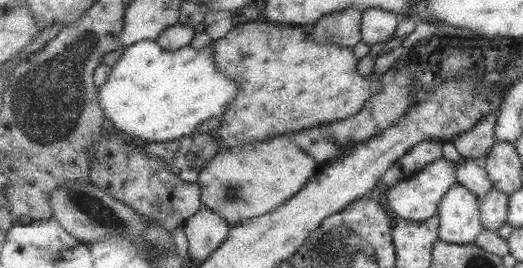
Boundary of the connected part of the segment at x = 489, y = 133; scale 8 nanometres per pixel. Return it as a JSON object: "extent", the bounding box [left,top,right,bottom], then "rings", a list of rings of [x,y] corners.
{"extent":[453,112,498,161],"rings":[[[498,112],[490,114],[481,121],[472,131],[461,134],[453,141],[460,155],[465,158],[473,158],[476,161],[484,161],[491,148],[496,144],[496,127]]]}

